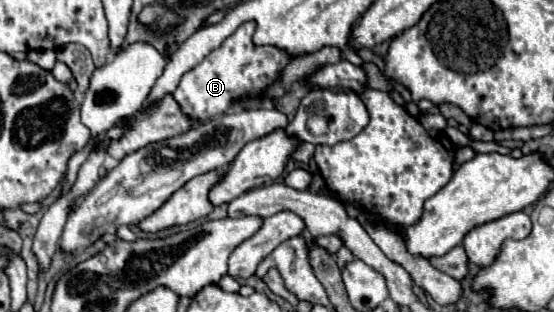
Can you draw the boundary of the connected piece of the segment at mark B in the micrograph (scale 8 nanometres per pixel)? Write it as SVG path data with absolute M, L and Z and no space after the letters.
M254 21L242 23L218 49L206 55L202 63L198 63L192 71L188 71L178 89L172 93L180 111L190 121L208 121L214 115L226 113L232 105L250 99L264 99L266 89L278 81L282 69L294 59L294 55L272 47L272 45L254 45L252 33L256 25Z

